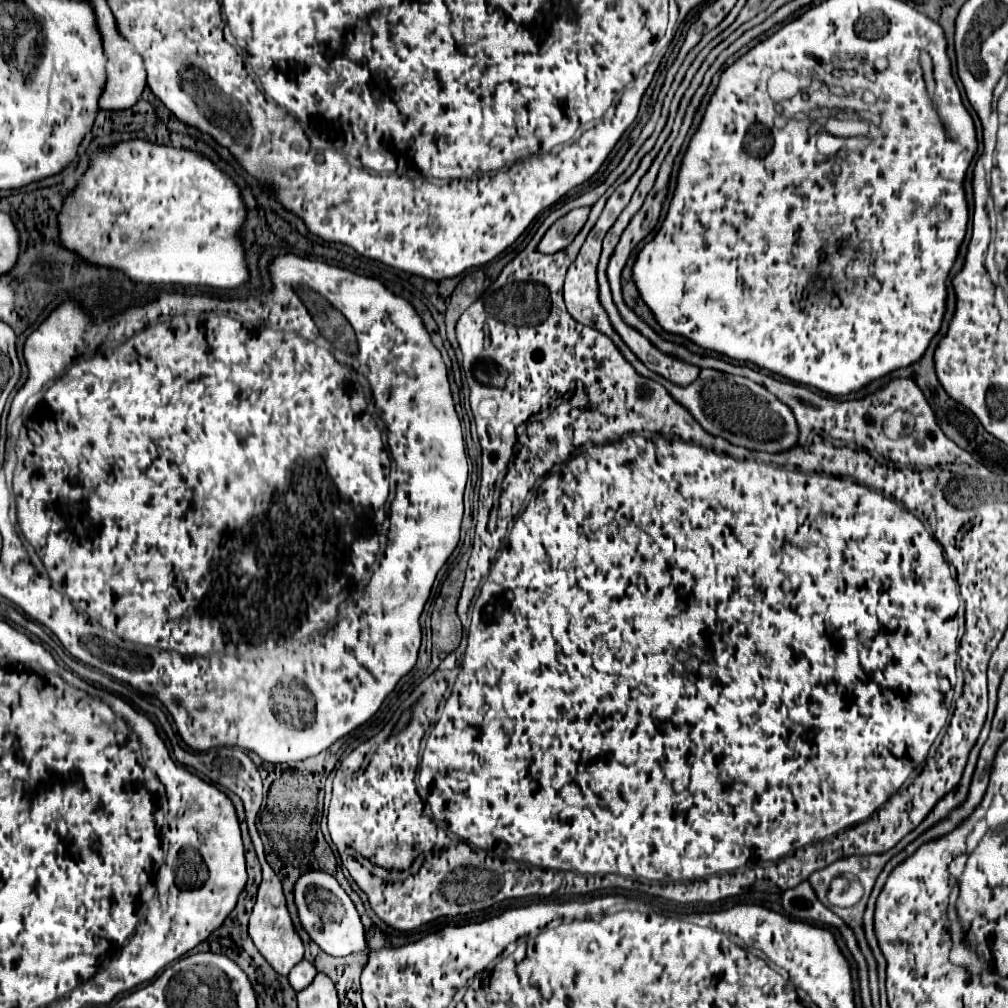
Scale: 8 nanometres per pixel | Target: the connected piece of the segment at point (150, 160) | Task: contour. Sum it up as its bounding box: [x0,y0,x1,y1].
[60,139,248,289]

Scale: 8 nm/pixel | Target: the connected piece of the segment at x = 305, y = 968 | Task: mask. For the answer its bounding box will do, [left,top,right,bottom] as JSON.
[288,961,316,991]

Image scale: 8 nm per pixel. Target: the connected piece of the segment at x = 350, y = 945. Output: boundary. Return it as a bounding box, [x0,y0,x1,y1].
[294,869,366,957]

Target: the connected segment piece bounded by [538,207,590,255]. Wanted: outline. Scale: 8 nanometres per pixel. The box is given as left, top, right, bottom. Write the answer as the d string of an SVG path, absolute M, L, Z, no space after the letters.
M580 207L580 209L570 211L570 213L564 215L564 217L560 217L560 219L546 231L546 235L542 237L542 241L538 243L538 251L550 255L550 253L556 253L556 251L568 247L568 245L574 241L576 233L582 229L584 221L588 219L588 211L590 211L590 207Z

